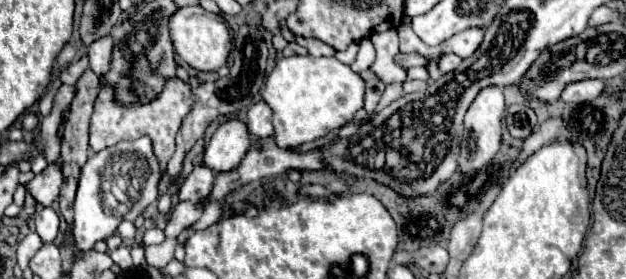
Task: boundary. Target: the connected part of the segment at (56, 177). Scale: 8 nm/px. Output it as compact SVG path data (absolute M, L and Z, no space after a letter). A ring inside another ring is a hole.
M50 163L50 167L46 167L40 175L36 175L26 189L30 191L30 195L42 203L42 205L52 205L54 199L58 199L62 187L62 169L58 163Z

